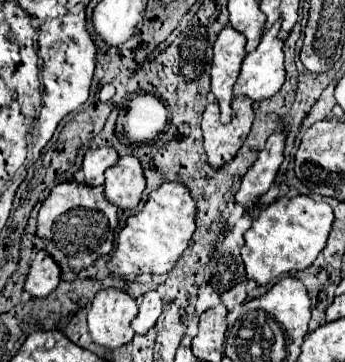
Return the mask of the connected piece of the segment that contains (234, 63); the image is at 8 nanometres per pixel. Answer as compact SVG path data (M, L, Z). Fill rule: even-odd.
M232 27L222 29L214 43L214 57L212 57L212 71L210 71L210 93L216 97L222 123L228 123L232 119L230 91L238 79L242 59L246 57L244 45L246 45L246 39L242 39L242 35L238 35L238 31L232 31Z

